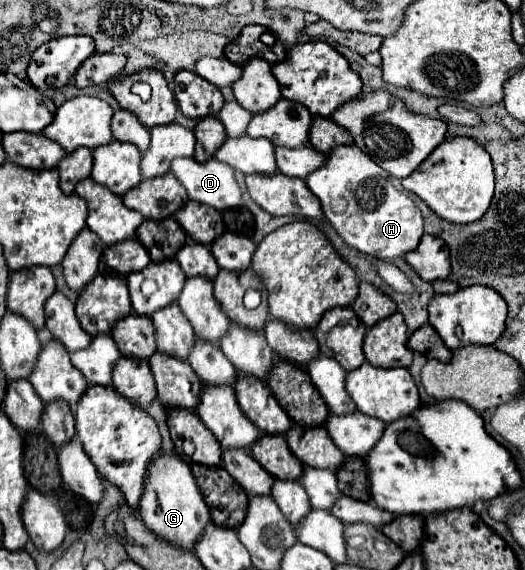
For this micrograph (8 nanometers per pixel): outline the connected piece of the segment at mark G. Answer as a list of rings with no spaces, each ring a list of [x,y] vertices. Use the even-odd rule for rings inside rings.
[[[167,453],[159,455],[159,459],[151,463],[147,485],[139,503],[139,515],[151,533],[161,537],[165,543],[185,551],[195,549],[199,537],[211,521],[209,509],[199,493],[199,487],[195,485],[195,479],[191,477],[191,467],[181,457]]]

